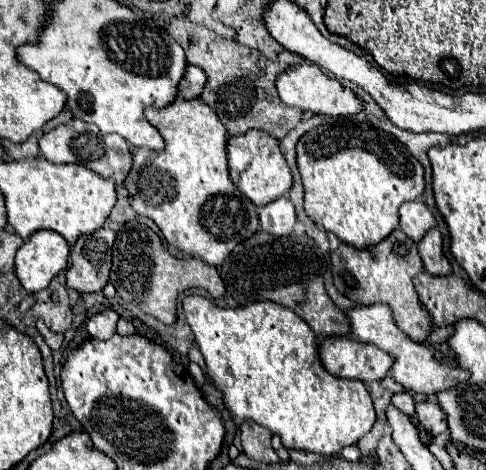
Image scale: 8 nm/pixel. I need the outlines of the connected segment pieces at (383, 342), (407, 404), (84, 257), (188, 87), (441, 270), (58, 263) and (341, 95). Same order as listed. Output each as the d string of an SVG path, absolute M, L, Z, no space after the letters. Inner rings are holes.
M371 304L371 306L355 306L355 308L349 308L349 310L347 310L347 312L345 312L345 316L347 316L347 318L349 318L349 328L351 328L351 338L355 338L355 340L361 340L361 342L369 342L369 344L375 344L375 346L377 346L377 348L381 348L381 350L383 350L383 352L387 352L387 354L389 354L389 356L391 356L391 358L393 358L393 360L395 360L395 362L393 362L393 366L391 366L391 370L389 370L389 374L391 374L391 376L393 376L393 380L395 380L395 382L397 382L397 384L401 384L401 386L403 386L403 388L405 388L405 390L409 390L409 392L421 392L421 394L427 394L427 396L435 396L435 394L437 394L437 392L441 392L441 390L449 390L449 388L453 388L453 386L457 386L457 384L459 384L459 382L465 382L465 380L467 380L467 372L465 372L465 370L459 370L459 368L455 368L455 366L453 366L453 364L451 364L451 354L449 354L449 350L447 350L447 346L445 346L445 344L443 344L443 348L439 348L439 344L433 344L433 346L429 346L429 348L425 348L425 346L421 346L421 344L415 344L415 342L413 342L413 340L411 340L411 338L409 338L409 336L407 336L407 334L405 334L405 332L401 332L401 330L399 330L399 328L397 328L397 326L395 326L395 324L393 324L393 316L391 316L391 312L389 312L389 306L385 306L385 304ZM437 348L439 348L439 350L441 350L441 352L443 352L443 354L445 354L445 356L447 356L447 360L445 360L445 362L437 362L437 360L435 360L435 358L433 358L433 350L437 350Z
M407 392L393 394L391 404L393 404L397 410L401 410L405 416L413 416L413 414L415 414L415 402L413 402L411 394L407 394Z
M105 226L95 230L93 234L81 236L71 248L67 286L81 294L103 290L109 280L113 242L115 232Z
M187 66L177 86L177 98L183 98L183 100L199 98L203 86L205 86L205 72L201 72L201 68L197 66Z
M431 228L421 240L419 240L419 256L423 260L423 268L433 276L447 276L451 274L451 266L447 258L443 256L443 240L437 228Z
M37 230L15 256L15 274L27 292L39 292L67 268L69 246L61 234L51 230Z
M303 62L303 64L279 74L275 80L275 86L277 86L279 98L287 106L293 106L293 108L309 110L315 114L327 114L327 116L347 116L347 114L361 112L359 98L347 86L343 86L339 80L329 78L317 64Z

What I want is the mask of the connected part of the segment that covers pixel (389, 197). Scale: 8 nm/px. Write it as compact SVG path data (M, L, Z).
M349 118L303 134L297 142L297 166L305 188L307 216L341 238L341 242L357 248L369 248L385 240L399 224L397 208L421 196L425 188L421 164L393 134Z

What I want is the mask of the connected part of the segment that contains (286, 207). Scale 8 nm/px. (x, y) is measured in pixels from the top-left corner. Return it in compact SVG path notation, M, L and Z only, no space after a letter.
M281 196L259 208L259 226L273 236L289 236L295 224L295 208L287 196Z

